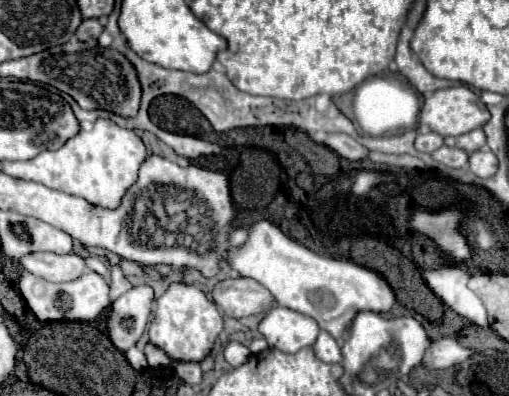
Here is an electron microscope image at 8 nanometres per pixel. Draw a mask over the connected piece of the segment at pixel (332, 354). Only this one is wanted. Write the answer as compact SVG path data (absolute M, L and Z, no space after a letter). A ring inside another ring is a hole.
M321 330L317 342L313 344L313 350L317 354L317 358L321 358L323 362L343 362L343 354L341 354L341 346L339 342L325 330Z

